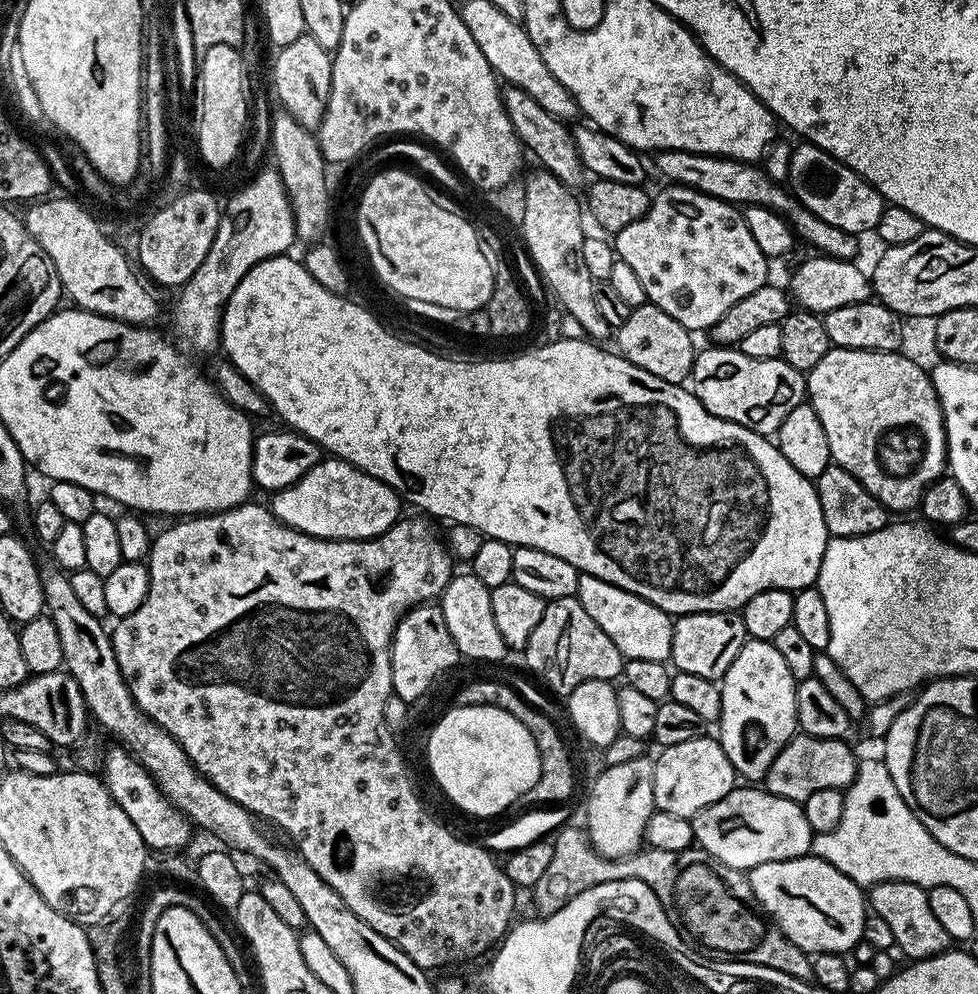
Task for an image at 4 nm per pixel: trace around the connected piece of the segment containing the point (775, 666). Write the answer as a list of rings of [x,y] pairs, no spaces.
[[[745,639],[742,650],[730,662],[720,685],[718,739],[734,770],[748,782],[763,781],[770,762],[778,758],[784,745],[797,735],[796,685],[798,681],[786,670],[782,654],[767,640]]]

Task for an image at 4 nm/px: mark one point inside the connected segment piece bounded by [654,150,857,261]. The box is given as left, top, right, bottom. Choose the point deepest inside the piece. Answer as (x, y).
(740, 182)

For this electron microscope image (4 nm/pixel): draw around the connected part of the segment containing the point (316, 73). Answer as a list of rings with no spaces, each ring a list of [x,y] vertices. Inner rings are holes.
[[[307,34],[294,38],[290,46],[279,49],[275,55],[276,61],[272,64],[272,84],[276,87],[277,98],[280,99],[279,107],[302,126],[319,129],[330,98],[332,56]]]

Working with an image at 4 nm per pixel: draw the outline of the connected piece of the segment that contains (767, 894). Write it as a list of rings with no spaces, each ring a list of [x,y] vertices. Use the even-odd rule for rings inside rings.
[[[811,854],[799,856],[793,860],[766,862],[747,869],[746,875],[758,902],[764,908],[773,924],[777,924],[782,934],[794,946],[809,954],[818,952],[851,953],[852,948],[864,935],[864,917],[866,915],[866,896],[859,884],[834,866]]]

